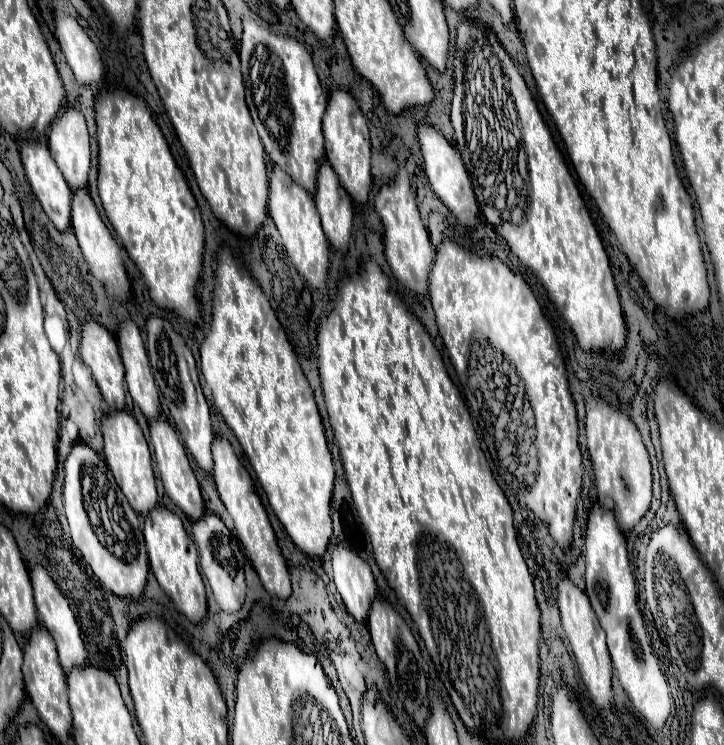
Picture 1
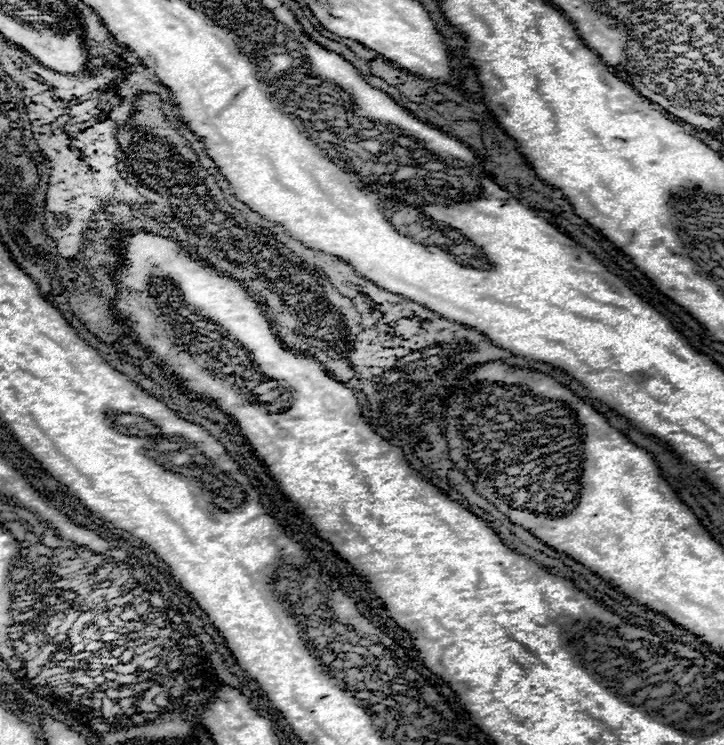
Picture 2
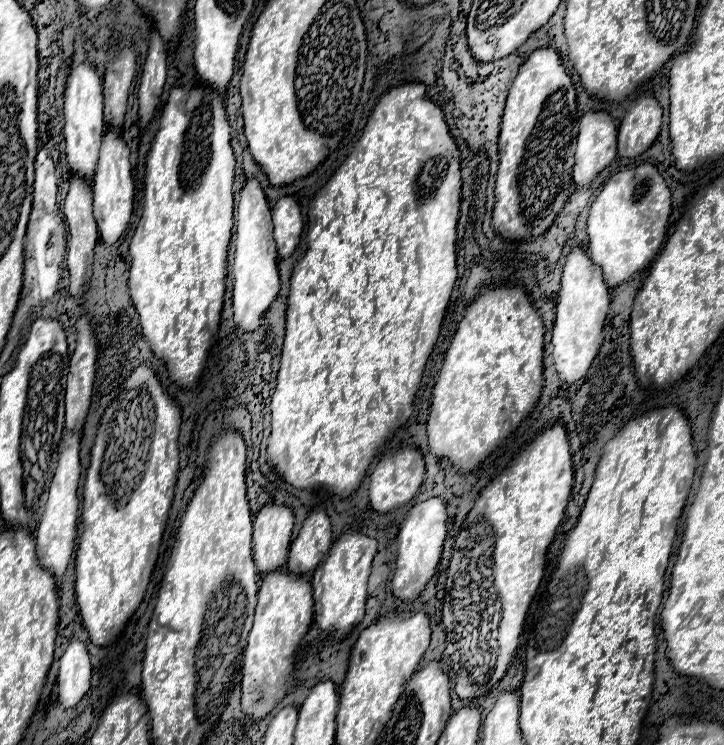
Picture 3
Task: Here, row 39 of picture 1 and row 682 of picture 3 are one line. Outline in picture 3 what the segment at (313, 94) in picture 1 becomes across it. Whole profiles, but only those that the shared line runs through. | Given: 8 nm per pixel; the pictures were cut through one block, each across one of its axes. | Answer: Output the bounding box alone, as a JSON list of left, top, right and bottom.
[242,570,312,722]

